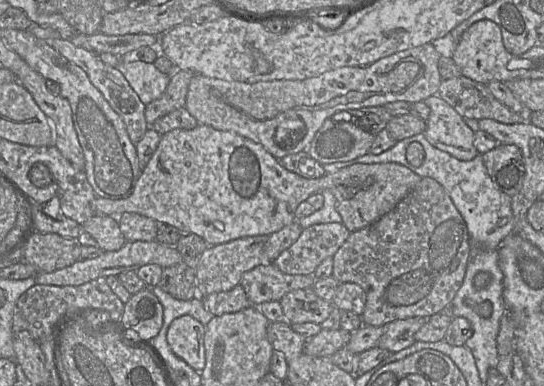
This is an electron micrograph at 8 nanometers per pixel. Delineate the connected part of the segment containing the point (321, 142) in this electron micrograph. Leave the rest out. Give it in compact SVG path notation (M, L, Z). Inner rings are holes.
M327 119L306 149L321 165L347 162L369 153L375 136L354 122Z

